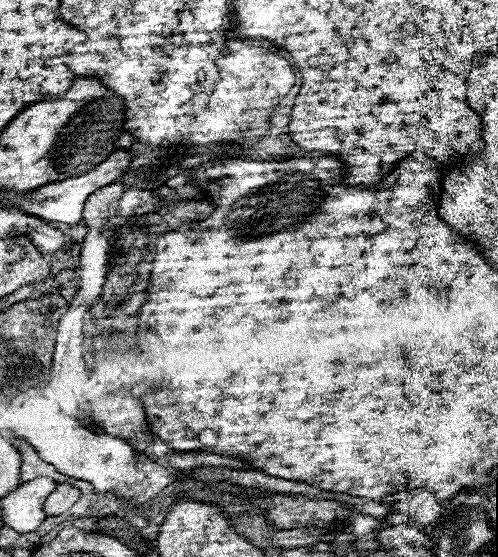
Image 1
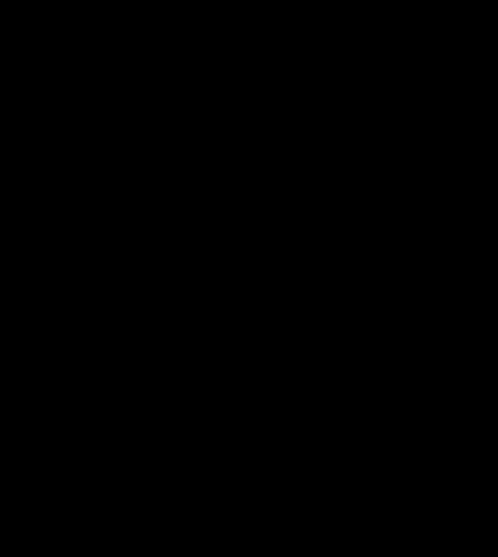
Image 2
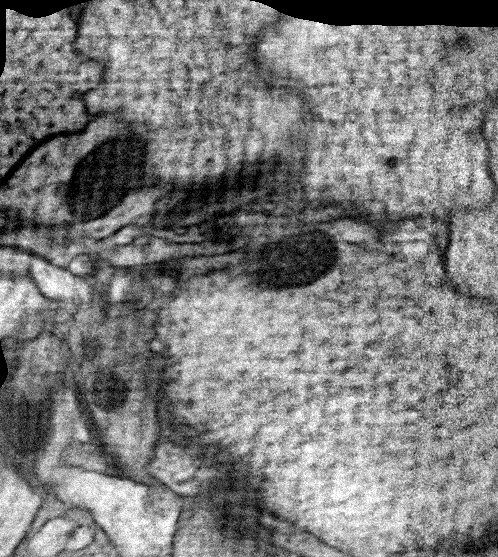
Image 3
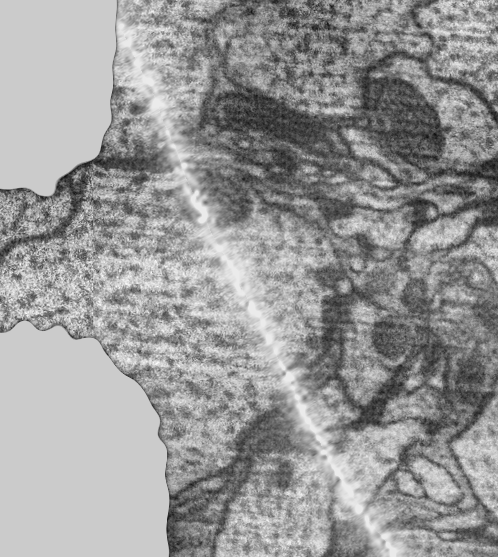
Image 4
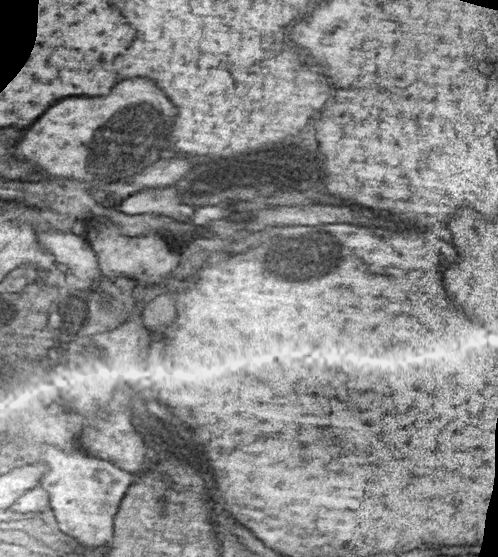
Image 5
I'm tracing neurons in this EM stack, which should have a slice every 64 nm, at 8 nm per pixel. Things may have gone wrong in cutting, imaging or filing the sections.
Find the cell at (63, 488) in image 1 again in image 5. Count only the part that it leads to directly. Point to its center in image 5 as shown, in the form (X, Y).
(32, 502)

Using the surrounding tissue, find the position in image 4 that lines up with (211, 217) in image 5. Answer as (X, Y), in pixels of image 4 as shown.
(303, 174)

